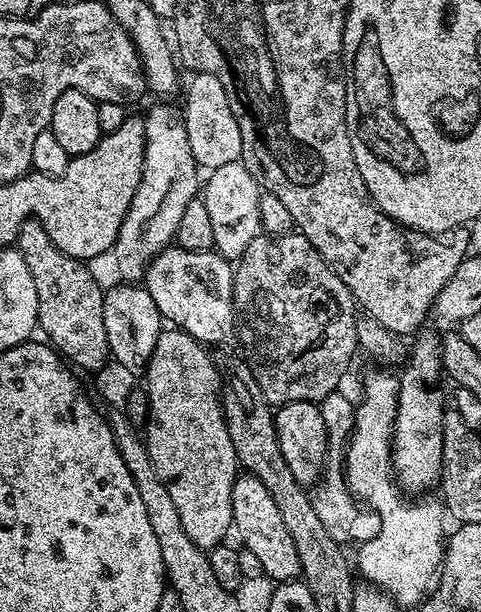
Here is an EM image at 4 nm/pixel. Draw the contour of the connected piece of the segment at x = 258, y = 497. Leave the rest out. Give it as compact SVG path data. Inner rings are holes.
M246 473L240 474L233 485L233 527L243 538L242 546L258 556L268 580L275 579L274 582L280 584L300 578L301 557L297 557L293 537L289 537L289 529L285 529L285 520L281 518L277 505L273 505L273 497L265 493L265 485Z

